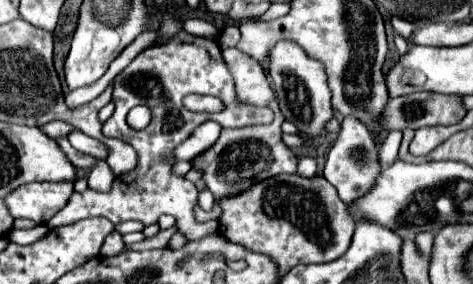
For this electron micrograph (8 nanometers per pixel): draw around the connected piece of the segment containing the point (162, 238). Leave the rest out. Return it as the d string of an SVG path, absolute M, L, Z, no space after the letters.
M176 225L166 230L160 230L160 232L152 238L147 238L139 243L125 246L124 251L145 251L165 248L173 234L177 231Z

